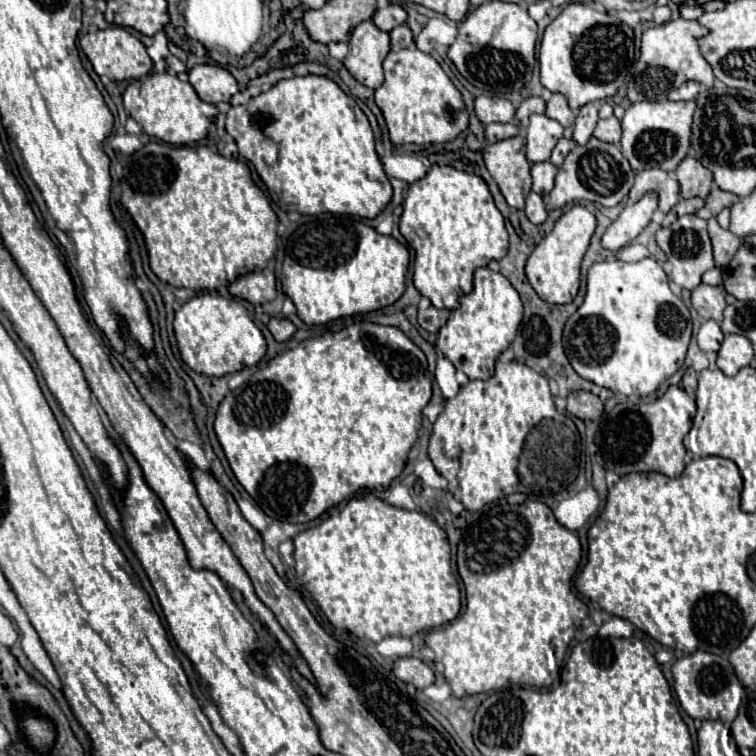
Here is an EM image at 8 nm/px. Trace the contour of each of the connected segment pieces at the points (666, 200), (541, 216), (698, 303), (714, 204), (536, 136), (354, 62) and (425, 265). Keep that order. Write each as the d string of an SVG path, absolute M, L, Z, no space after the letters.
M644 169L644 171L636 173L636 183L630 189L630 199L638 201L648 191L658 193L662 213L668 213L680 201L678 181L662 169Z
M530 191L528 197L526 197L526 215L534 225L544 223L546 217L548 217L548 213L544 209L544 203L542 203L542 197L538 193L534 193L534 191Z
M698 285L692 291L692 307L698 311L700 317L704 319L714 319L722 321L722 311L726 307L726 291L722 287L712 287L712 285Z
M714 185L712 191L710 191L710 195L708 195L708 199L706 199L706 205L696 215L702 217L702 219L710 219L710 217L716 217L724 207L730 207L732 203L736 203L736 195L726 193L726 191L720 191Z
M532 115L530 125L526 129L526 159L530 163L548 161L562 133L564 127L558 121L546 115Z
M362 21L348 43L348 55L344 57L344 67L348 73L366 87L380 87L384 81L382 59L390 51L390 37L380 31L372 21Z
M432 165L426 177L410 185L404 199L404 213L400 217L400 233L416 251L414 285L420 295L432 301L436 309L456 309L458 297L472 291L474 269L486 267L492 259L500 261L508 253L508 231L504 227L504 217L496 209L488 185L474 173L458 171L454 167Z

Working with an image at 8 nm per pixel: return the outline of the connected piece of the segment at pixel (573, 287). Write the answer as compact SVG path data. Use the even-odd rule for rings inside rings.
M582 205L568 209L554 225L550 235L546 235L526 261L526 277L540 299L546 303L570 303L578 293L580 283L580 263L590 245L590 237L596 229L596 217Z

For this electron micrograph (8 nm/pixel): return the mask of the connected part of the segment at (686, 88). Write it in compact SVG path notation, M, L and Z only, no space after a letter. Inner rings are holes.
M688 81L688 83L684 83L680 89L676 89L674 93L670 93L670 99L672 101L688 101L688 99L694 99L694 95L698 93L698 89L700 89L700 83L696 83L696 81Z

